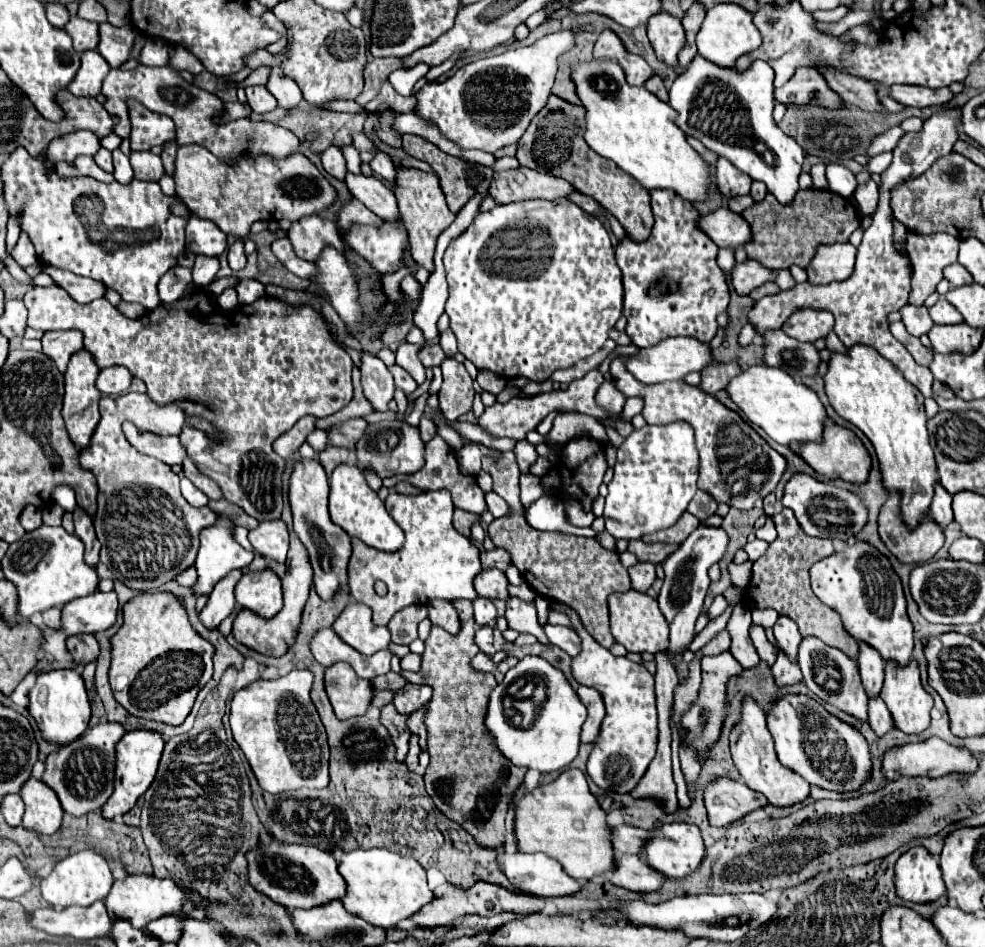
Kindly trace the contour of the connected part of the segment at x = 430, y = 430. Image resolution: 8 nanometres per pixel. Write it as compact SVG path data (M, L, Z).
M421 417L419 431L421 431L421 439L427 443L427 441L431 441L431 439L437 435L437 425L435 425L431 419L427 419L427 417Z

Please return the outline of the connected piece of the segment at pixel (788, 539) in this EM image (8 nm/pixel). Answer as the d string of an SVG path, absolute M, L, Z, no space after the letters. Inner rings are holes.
M781 509L775 515L775 525L779 533L777 539L769 545L767 553L753 563L753 577L747 587L747 603L753 607L771 607L777 613L789 615L799 625L801 635L817 635L827 645L833 645L849 657L857 659L857 641L849 633L845 633L837 611L829 609L829 605L825 607L809 585L809 567L815 561L831 555L835 551L833 543L823 537L809 537L801 529L801 525L797 525L797 519L793 517L791 509Z

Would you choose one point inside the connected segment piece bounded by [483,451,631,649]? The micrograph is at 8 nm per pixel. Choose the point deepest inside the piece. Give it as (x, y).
(575, 570)

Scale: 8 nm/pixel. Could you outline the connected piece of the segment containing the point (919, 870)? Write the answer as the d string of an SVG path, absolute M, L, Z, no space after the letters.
M923 845L909 849L895 863L895 887L897 895L907 901L939 899L945 893L939 861Z

